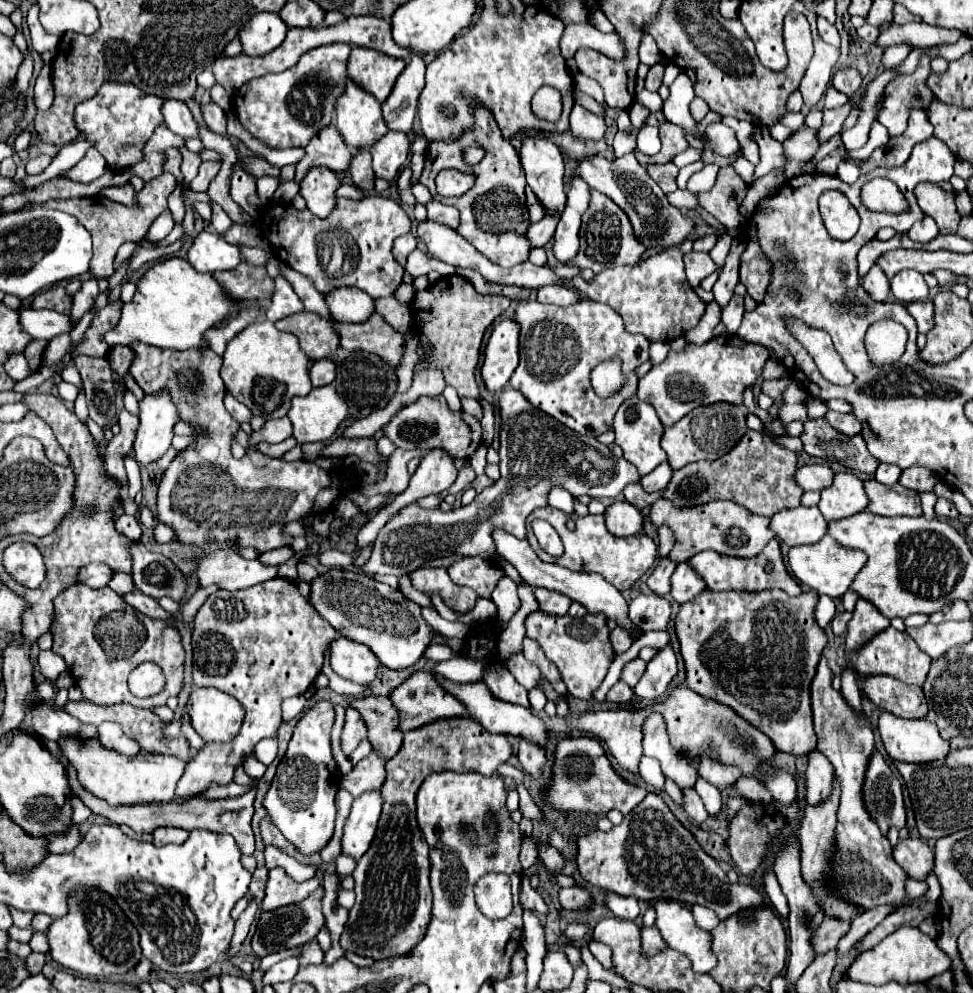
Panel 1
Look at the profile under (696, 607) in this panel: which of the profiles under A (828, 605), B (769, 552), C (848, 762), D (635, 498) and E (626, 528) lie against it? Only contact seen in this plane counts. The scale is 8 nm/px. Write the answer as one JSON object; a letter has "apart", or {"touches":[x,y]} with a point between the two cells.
{"A":{"touches":[814,617]},"B":{"touches":[756,592]},"C":{"touches":[810,703]},"D":"apart","E":"apart"}

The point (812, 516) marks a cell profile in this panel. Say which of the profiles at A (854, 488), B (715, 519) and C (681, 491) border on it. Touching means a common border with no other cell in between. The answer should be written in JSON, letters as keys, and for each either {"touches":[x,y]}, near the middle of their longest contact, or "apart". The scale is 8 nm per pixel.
{"A":{"touches":[822,513]},"B":{"touches":[770,529]},"C":{"touches":[784,508]}}

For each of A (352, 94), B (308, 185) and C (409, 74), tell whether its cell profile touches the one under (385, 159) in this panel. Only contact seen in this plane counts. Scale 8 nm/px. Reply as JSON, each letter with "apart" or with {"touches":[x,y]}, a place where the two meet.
{"A":{"touches":[378,139]},"B":"apart","C":{"touches":[398,130]}}

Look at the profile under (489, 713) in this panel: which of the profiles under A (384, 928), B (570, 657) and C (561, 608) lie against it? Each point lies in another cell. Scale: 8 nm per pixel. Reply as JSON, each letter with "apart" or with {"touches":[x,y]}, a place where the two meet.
{"A":{"touches":[485,728]},"B":"apart","C":"apart"}

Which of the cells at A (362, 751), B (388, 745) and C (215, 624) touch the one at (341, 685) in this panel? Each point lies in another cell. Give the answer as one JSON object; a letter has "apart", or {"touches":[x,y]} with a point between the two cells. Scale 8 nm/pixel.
{"A":"apart","B":{"touches":[357,696]},"C":{"touches":[324,657]}}

